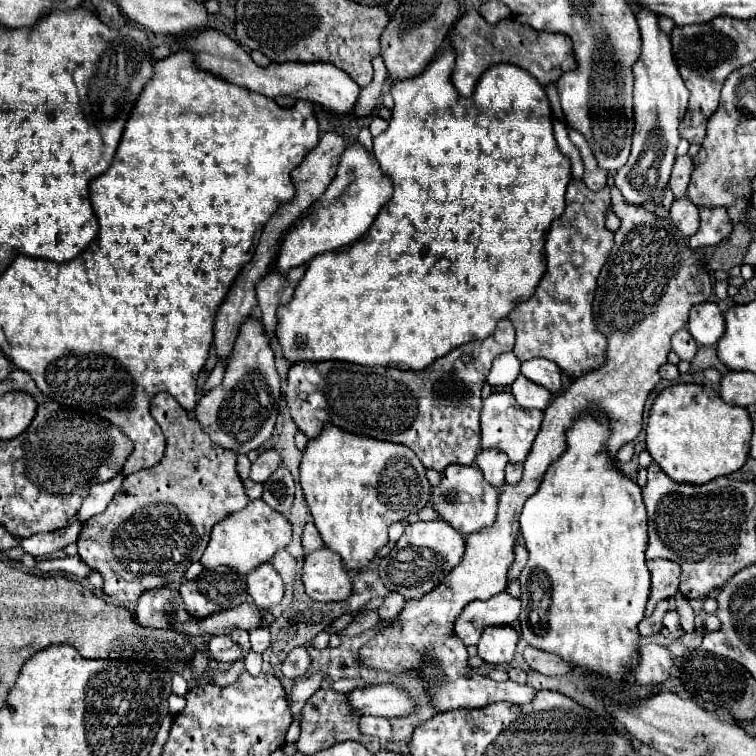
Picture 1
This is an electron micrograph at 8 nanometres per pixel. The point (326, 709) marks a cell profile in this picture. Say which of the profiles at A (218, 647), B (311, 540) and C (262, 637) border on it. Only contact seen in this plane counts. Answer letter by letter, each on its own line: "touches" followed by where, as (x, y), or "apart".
A: apart
B: apart
C: apart

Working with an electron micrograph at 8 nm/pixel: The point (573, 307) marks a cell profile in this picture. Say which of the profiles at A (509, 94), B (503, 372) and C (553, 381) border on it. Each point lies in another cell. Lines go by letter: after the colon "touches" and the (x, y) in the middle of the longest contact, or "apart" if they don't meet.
A: touches (545, 250)
B: touches (516, 357)
C: touches (545, 358)

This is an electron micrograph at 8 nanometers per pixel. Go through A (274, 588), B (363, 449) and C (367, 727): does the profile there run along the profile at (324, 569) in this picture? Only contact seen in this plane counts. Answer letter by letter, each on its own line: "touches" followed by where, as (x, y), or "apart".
A: apart
B: touches (340, 559)
C: apart

